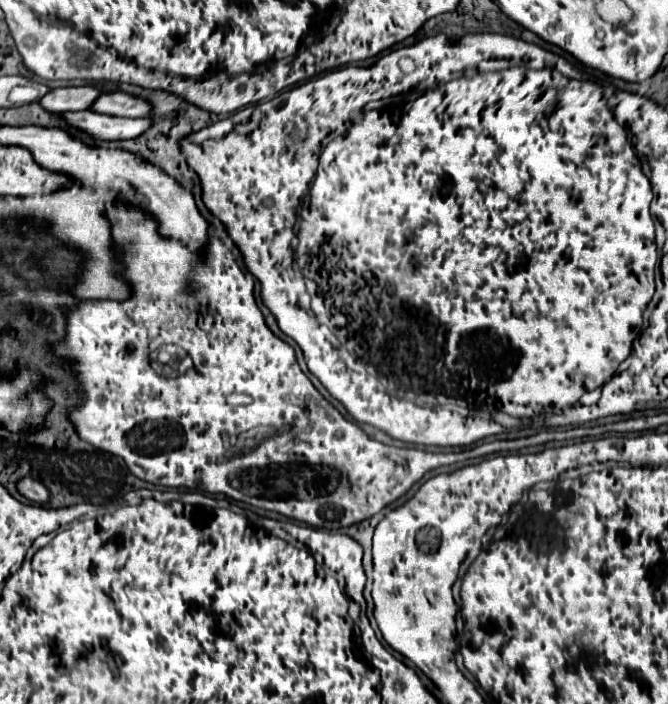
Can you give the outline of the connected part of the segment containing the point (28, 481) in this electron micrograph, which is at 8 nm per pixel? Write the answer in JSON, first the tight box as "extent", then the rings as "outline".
{"extent":[17,478,49,504],"outline":[[[23,478],[23,480],[17,482],[17,486],[19,486],[19,490],[21,490],[23,496],[27,496],[29,500],[33,500],[33,502],[37,502],[37,504],[45,504],[47,498],[49,498],[49,496],[47,496],[49,490],[47,490],[41,482],[37,482],[37,480],[33,480],[33,478]]]}

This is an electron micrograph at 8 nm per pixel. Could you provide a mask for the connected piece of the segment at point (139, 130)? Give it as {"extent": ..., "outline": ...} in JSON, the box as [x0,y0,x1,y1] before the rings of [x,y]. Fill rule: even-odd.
{"extent":[63,112,151,140],"outline":[[[67,112],[63,118],[75,126],[85,130],[87,134],[101,138],[101,140],[129,140],[139,138],[147,126],[151,126],[149,118],[113,118],[109,114],[99,112]]]}

